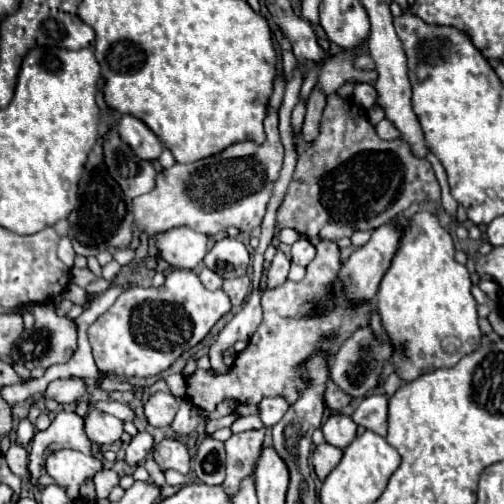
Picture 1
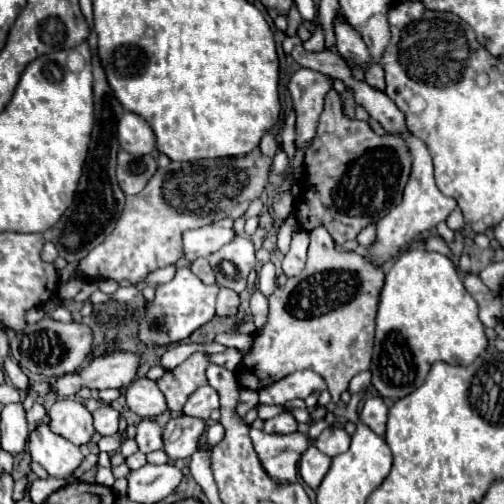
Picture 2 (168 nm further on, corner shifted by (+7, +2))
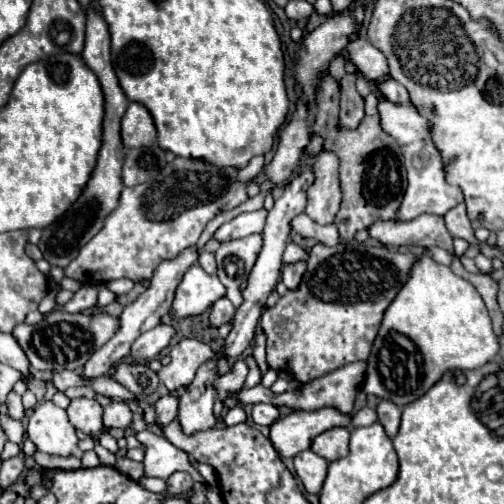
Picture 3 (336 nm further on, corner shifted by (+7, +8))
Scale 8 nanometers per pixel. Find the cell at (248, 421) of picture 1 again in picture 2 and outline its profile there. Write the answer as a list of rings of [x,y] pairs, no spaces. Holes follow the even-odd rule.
[[[250,430],[254,448],[266,472],[278,482],[296,482],[296,466],[304,450],[314,440],[302,432],[292,434],[266,434],[264,430]]]

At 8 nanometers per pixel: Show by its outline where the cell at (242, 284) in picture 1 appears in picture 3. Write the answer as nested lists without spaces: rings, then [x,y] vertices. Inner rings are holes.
[[[222,296],[220,300],[216,300],[216,302],[212,304],[212,310],[210,310],[210,324],[212,324],[214,328],[218,328],[220,324],[228,322],[228,320],[234,316],[234,312],[236,312],[236,308],[232,306],[232,302],[230,302],[226,296]]]

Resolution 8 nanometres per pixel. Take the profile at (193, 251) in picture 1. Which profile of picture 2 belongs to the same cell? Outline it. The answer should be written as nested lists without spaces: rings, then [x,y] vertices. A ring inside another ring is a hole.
[[[216,224],[202,226],[196,230],[184,232],[184,258],[194,262],[198,256],[208,258],[208,254],[220,250],[220,246],[236,238],[234,228],[220,228]]]

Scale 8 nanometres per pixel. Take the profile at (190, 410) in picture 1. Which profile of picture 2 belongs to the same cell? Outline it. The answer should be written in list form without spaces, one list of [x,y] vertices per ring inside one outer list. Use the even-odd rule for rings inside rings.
[[[202,386],[198,388],[186,402],[184,406],[184,414],[188,416],[198,416],[198,418],[204,418],[208,420],[210,418],[210,412],[214,408],[218,408],[218,394],[212,386]]]

